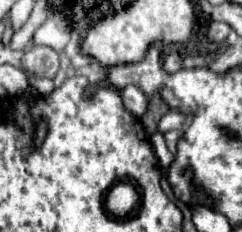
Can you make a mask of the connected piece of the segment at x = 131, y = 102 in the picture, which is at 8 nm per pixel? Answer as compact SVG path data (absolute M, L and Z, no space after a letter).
M132 84L122 90L122 98L124 98L124 106L126 106L136 118L142 118L144 112L148 110L150 98L148 98L146 94L142 94L142 92L140 92L136 86L132 86Z

